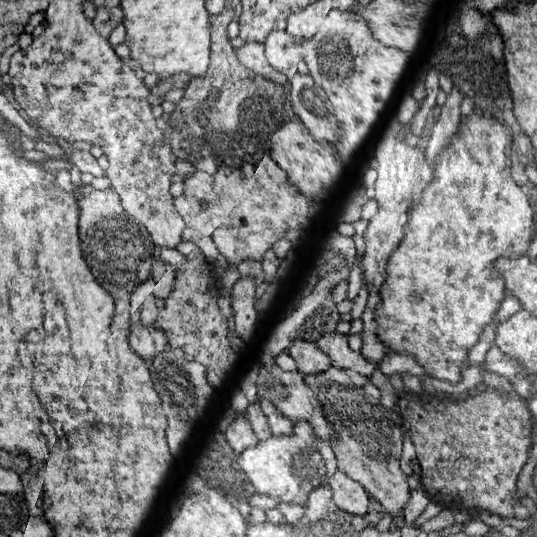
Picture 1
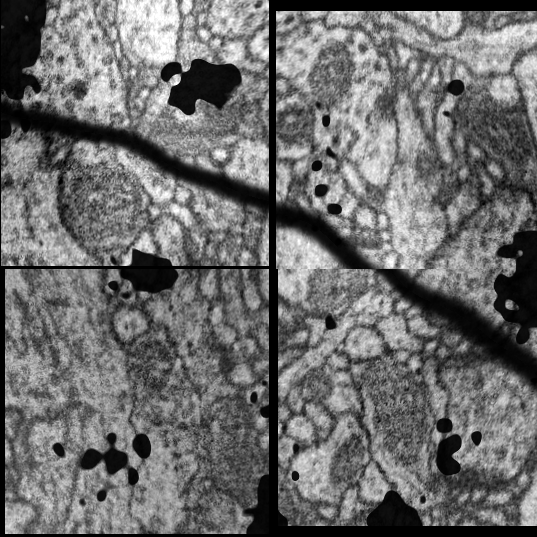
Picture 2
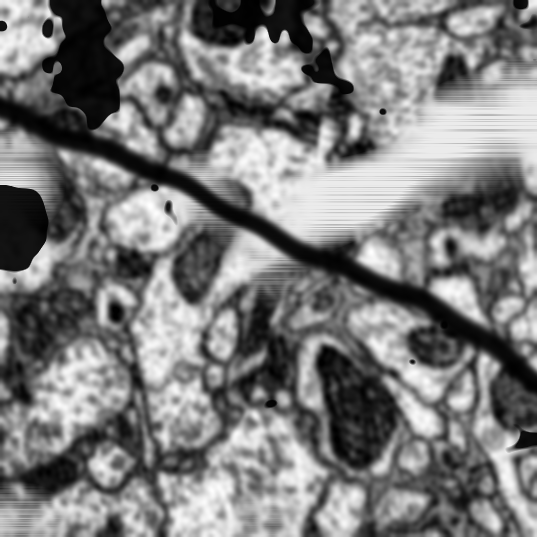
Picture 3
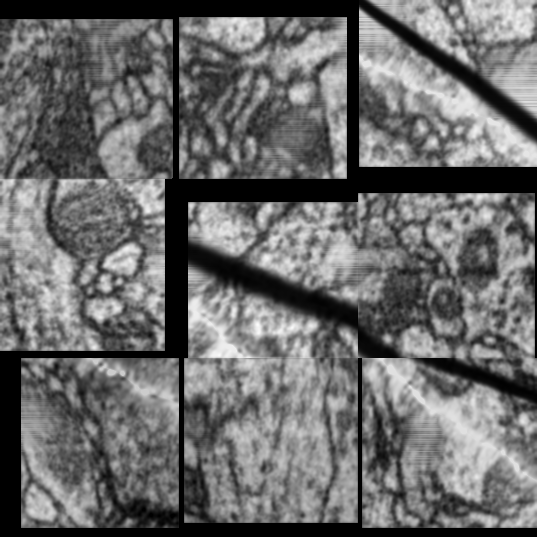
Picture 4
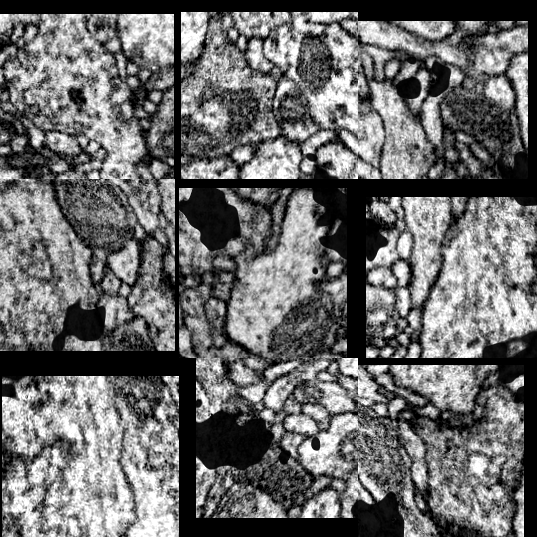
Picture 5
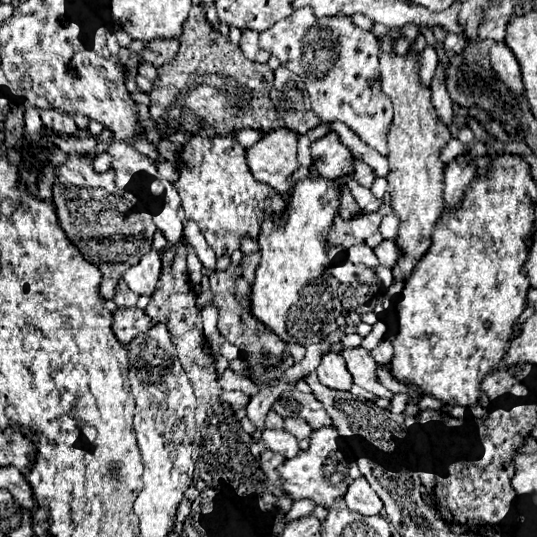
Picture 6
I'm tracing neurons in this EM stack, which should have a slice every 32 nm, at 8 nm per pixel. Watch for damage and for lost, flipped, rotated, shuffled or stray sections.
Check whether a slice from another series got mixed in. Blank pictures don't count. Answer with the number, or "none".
3

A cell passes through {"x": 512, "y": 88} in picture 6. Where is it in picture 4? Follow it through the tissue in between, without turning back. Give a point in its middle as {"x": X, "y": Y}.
{"x": 301, "y": 93}

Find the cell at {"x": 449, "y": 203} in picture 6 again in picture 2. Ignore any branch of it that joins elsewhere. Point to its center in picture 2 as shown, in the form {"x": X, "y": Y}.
{"x": 466, "y": 201}

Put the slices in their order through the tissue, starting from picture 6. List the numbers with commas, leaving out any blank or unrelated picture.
6, 5, 2, 4, 1

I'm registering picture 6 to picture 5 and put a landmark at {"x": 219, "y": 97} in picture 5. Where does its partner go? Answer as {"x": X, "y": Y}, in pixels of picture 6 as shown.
{"x": 211, "y": 82}

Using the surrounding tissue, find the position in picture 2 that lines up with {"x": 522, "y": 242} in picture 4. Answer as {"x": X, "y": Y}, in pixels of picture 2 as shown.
{"x": 374, "y": 61}

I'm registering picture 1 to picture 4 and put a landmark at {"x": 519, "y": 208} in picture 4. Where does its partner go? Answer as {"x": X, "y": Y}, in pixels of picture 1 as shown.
{"x": 371, "y": 12}

